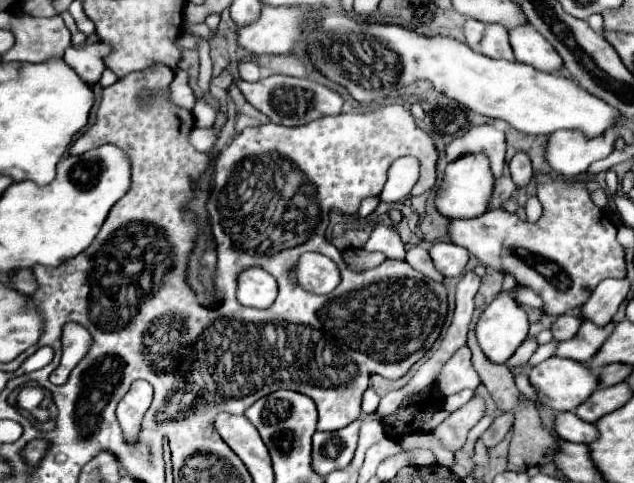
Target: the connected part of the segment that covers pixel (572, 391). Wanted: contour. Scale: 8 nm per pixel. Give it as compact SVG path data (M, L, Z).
M547 358L545 362L537 364L529 372L529 382L537 390L537 398L543 406L548 406L557 411L572 411L591 396L591 392L599 386L597 374L589 370L585 364L565 360L565 358Z

